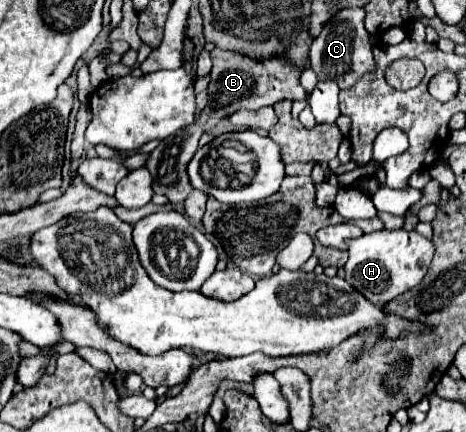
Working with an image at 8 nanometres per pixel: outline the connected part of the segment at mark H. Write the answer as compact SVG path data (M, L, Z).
M374 231L366 233L358 239L348 241L348 261L344 265L346 269L346 281L358 289L366 299L370 299L376 305L386 305L394 297L402 295L404 291L410 291L416 287L422 277L428 271L428 265L434 255L434 245L426 237L422 237L416 231Z

